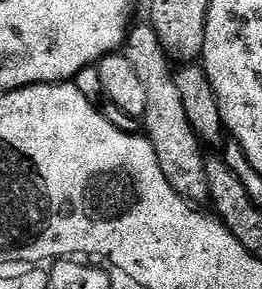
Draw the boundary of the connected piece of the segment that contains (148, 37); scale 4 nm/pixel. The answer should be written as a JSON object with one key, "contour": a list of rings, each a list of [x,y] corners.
{"contour":[[[143,24],[143,26],[134,25],[127,33],[127,39],[123,45],[123,53],[129,64],[136,70],[140,83],[145,89],[146,107],[145,116],[141,119],[141,126],[144,126],[144,135],[153,144],[154,152],[157,153],[158,163],[162,172],[165,173],[165,178],[170,187],[188,202],[192,204],[206,203],[209,200],[209,196],[204,166],[206,159],[204,154],[201,154],[203,146],[193,132],[189,120],[186,119],[185,108],[182,107],[181,95],[178,93],[173,64],[167,53],[161,48],[161,42],[157,39],[155,30],[149,24]]]}

